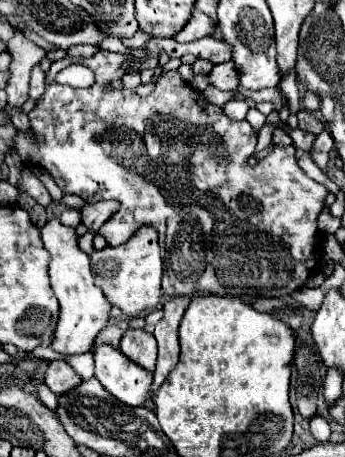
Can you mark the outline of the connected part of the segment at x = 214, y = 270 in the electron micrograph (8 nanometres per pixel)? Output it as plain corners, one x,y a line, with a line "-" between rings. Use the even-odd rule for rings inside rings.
100,50
96,52
94,56
90,58
80,58
80,60
74,60
74,58
62,58
62,60
56,60
52,62
50,66
50,72
46,74
46,92
44,96
38,100
36,108
28,114
30,122
32,122
32,130
38,134
38,138
42,138
42,142
38,144
32,144
32,140
28,136
24,136
22,132
18,132
16,136
16,150
18,154
22,156
24,164
36,164
42,168
46,168
54,182
62,188
64,194
78,194
82,196
86,202
100,202
100,200
120,200
120,212
116,212
116,216
112,216
112,220
108,220
108,224
104,224
104,228
98,230
98,234
102,234
106,238
106,242
110,246
118,246
118,244
124,244
128,242
142,226
146,224
152,224
152,228
156,228
158,232
158,238
160,238
160,248
162,248
162,264
164,264
164,276
162,276
162,290
164,294
168,296
192,296
196,292
200,294
220,294
220,296
236,296
236,298
254,298
254,296
264,296
264,298
282,298
282,296
288,296
292,294
294,290
302,288
306,284
306,280
318,272
318,268
322,266
322,254
318,252
318,246
320,246
320,232
318,232
318,216
320,212
324,210
324,198
328,194
326,186
314,182
312,178
308,178
302,168
298,166
296,162
296,148
294,146
276,146
274,152
266,158
262,158
256,166
250,166
248,160
250,156
254,154
256,150
256,130
246,122
246,120
230,120
220,106
214,106
210,102
204,100
204,96
200,92
196,92
194,88
190,88
188,84
182,82
180,74
176,70
172,72
164,72
160,76
160,80
156,82
156,90
146,96
146,98
140,98
140,96
124,96
120,90
112,90
112,88
106,88
106,84
110,80
118,80
120,78
120,66
124,64
124,56
122,54
116,54
116,52
106,52
106,50
-
74,62
80,62
84,64
86,68
90,68
96,76
94,84
90,88
84,88
84,90
78,90
78,88
72,88
72,86
64,86
64,84
56,84
54,78
56,74
74,64

